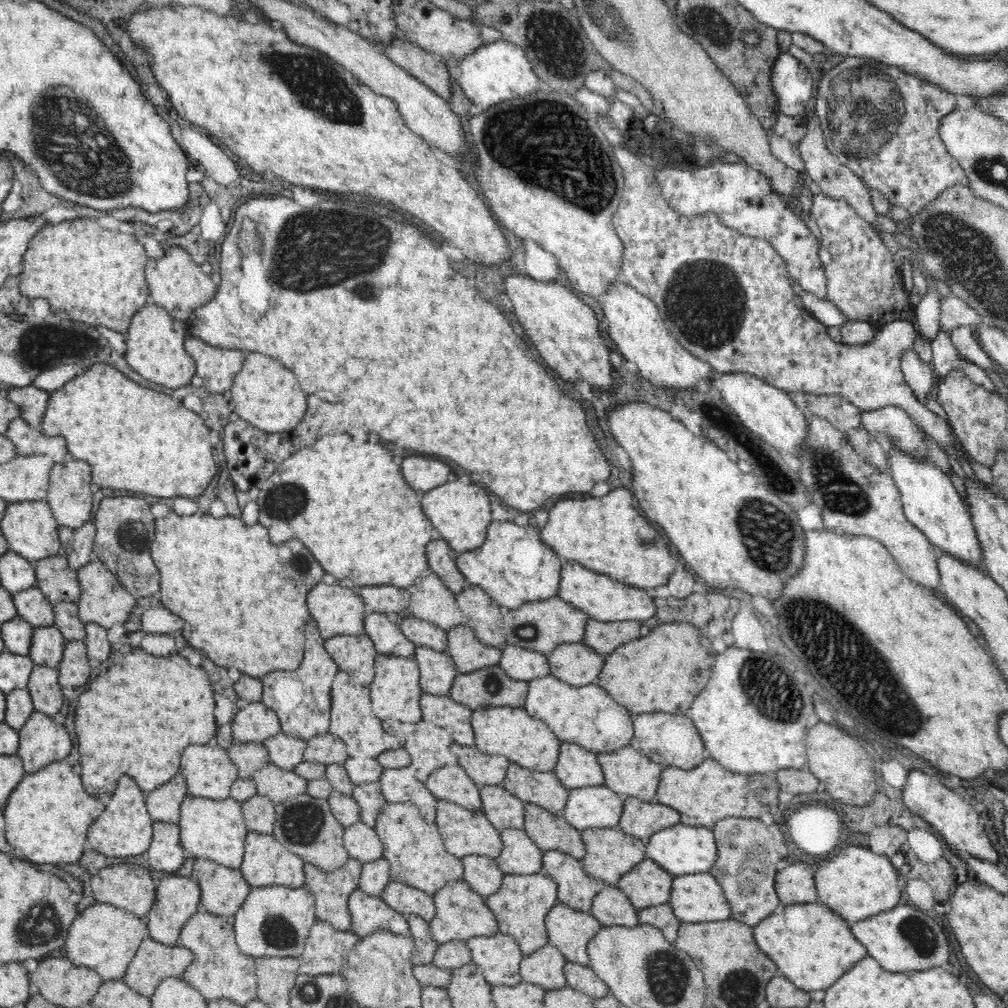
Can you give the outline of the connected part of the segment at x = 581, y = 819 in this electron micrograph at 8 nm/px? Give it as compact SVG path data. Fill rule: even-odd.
M605 784L569 790L562 815L579 831L586 828L618 828L624 797Z

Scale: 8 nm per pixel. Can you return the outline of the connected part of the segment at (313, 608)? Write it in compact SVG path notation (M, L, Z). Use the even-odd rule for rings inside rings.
M318 582L308 594L307 606L325 640L332 636L360 636L364 632L364 600L348 584Z

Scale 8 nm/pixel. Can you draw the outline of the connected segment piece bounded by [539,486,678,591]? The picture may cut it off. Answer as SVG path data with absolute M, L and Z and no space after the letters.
M621 486L602 498L562 500L554 504L554 508L549 510L547 524L542 528L539 536L544 543L558 553L558 556L564 556L568 561L580 563L594 572L608 575L621 583L647 591L667 584L669 576L678 566L678 559L668 547L667 535L662 530L654 528L644 516L640 516L640 512L634 508L632 492Z

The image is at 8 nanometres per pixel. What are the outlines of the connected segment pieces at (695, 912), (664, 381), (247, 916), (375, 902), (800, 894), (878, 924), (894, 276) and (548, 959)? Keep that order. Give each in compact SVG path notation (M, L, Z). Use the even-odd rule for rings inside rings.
M710 873L673 877L668 904L682 923L716 922L732 917L724 889Z
M612 281L603 298L602 305L604 318L608 322L608 334L616 348L622 352L625 361L634 362L642 378L661 388L696 388L698 380L709 384L716 371L708 363L696 358L686 350L668 332L666 323L656 306L647 296L640 294L636 288L624 281Z
M278 885L252 887L246 900L232 917L235 940L243 954L255 959L268 957L298 957L302 955L308 932L318 921L314 895L306 888Z
M358 888L348 896L348 911L351 930L359 938L368 937L378 929L404 937L410 936L406 916L390 908L380 896L373 897Z
M798 862L791 864L781 871L777 871L774 877L779 904L816 904L819 902L818 891L814 884L814 872L812 866Z
M904 902L894 906L892 910L851 924L850 929L854 932L854 937L865 947L868 955L888 972L920 972L948 962L950 946L944 928L930 918L930 913Z
M824 193L813 195L811 212L820 230L821 244L832 255L832 262L824 266L826 293L830 300L850 321L866 321L878 327L895 320L915 320L915 308L904 291L899 264L894 262L894 251L889 249L870 223L864 221L844 199L833 199Z
M548 944L534 955L525 957L520 964L521 981L537 984L546 989L560 989L567 986L564 966L568 960L562 952Z

